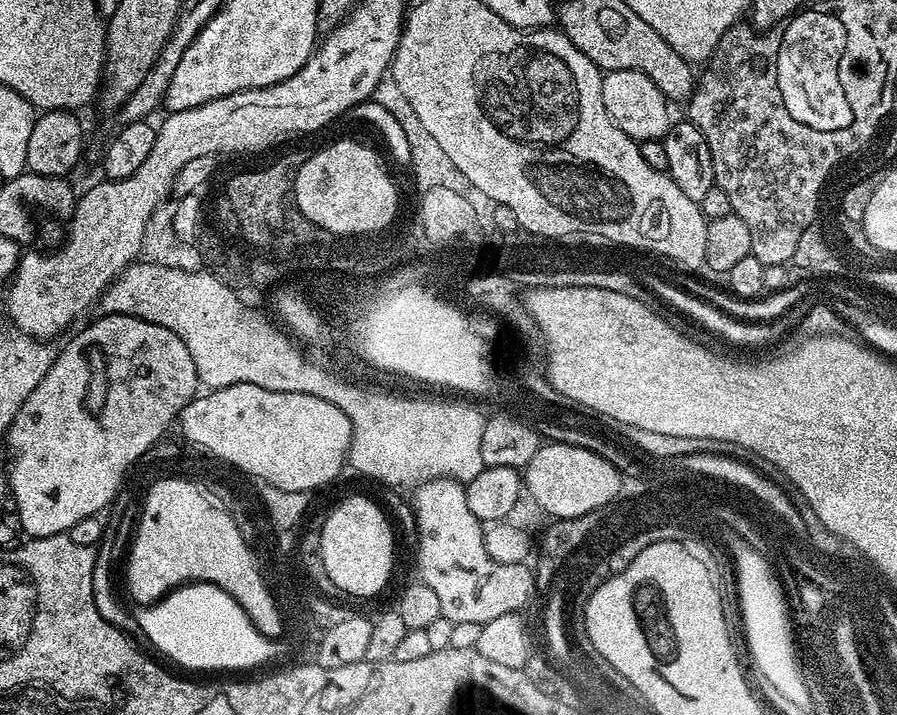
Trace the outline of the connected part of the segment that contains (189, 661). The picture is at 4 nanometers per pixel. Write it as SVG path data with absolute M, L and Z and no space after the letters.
M199 582L186 584L156 603L141 607L139 611L135 613L136 621L146 634L148 644L184 668L201 668L204 672L212 672L215 668L256 668L268 664L265 656L268 656L269 646L260 640L262 633L251 627L242 606L238 606L238 602L234 602L234 598L230 598L230 594L218 586Z

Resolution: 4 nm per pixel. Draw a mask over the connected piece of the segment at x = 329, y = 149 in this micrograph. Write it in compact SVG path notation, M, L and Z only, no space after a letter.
M336 140L325 148L311 153L309 160L300 167L299 200L304 212L313 220L320 221L325 227L336 231L363 231L379 228L385 221L395 221L396 215L396 184L390 173L384 169L380 156L372 148L359 144L356 140Z

